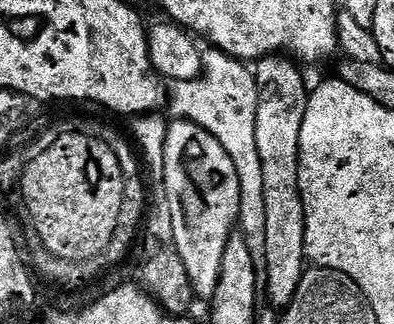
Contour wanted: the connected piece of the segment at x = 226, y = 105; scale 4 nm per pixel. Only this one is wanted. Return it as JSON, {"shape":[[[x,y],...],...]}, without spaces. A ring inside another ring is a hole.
{"shape":[[[209,48],[201,54],[202,68],[193,80],[170,81],[165,96],[169,98],[169,110],[179,120],[197,123],[218,140],[226,150],[231,163],[237,170],[241,186],[239,205],[239,230],[245,246],[252,257],[254,275],[259,283],[268,280],[266,267],[266,215],[264,184],[262,183],[261,160],[258,148],[258,113],[254,73],[239,59],[231,58],[222,50]]]}

